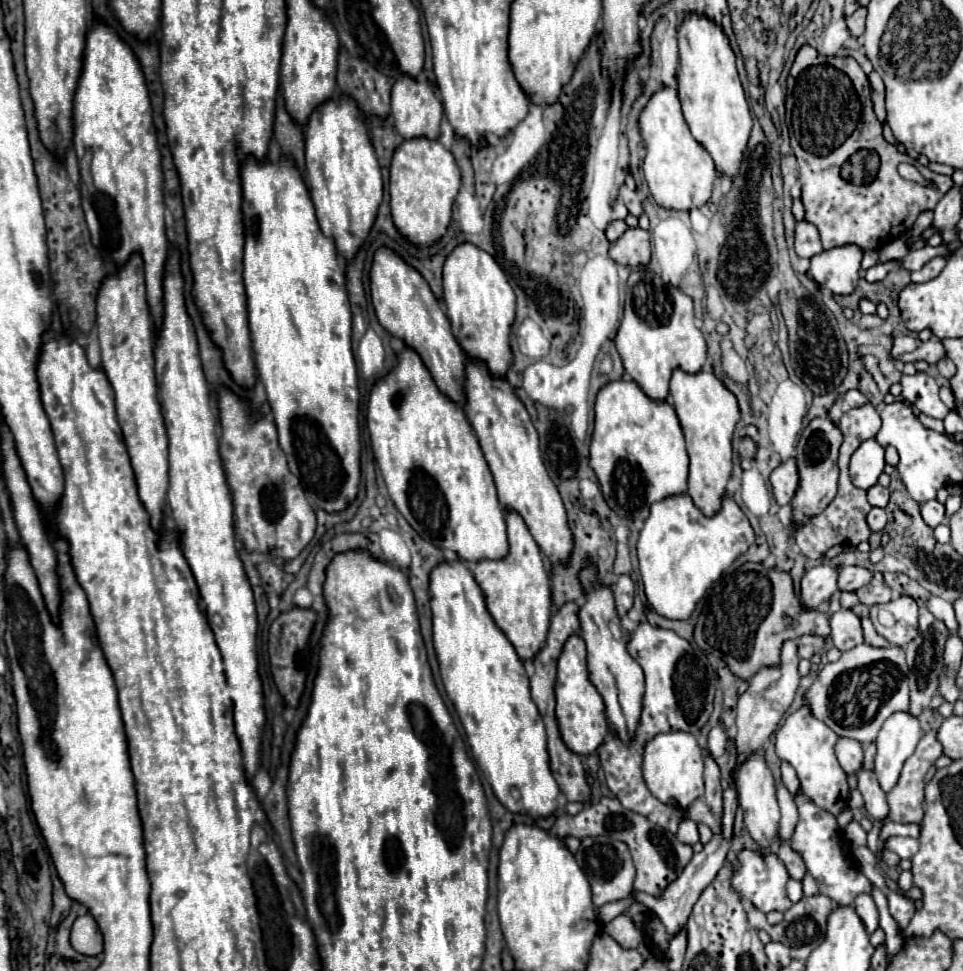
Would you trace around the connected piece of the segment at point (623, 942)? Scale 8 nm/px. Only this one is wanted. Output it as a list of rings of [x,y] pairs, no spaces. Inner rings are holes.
[[[618,914],[612,922],[604,926],[604,930],[622,946],[622,948],[636,948],[642,942],[642,932],[634,926],[628,914]]]

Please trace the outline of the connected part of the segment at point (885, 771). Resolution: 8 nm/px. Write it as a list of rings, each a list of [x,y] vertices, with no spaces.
[[[910,710],[894,712],[880,728],[876,746],[876,766],[874,772],[884,792],[890,792],[900,776],[902,764],[916,750],[918,740],[922,738],[920,722]]]

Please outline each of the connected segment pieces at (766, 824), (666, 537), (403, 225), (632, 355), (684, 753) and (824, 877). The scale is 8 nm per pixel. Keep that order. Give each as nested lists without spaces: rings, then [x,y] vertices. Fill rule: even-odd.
[[[750,756],[738,770],[738,798],[740,798],[740,808],[744,810],[744,826],[752,840],[766,848],[778,838],[778,824],[780,824],[780,808],[776,802],[776,786],[772,772],[766,766],[766,760],[762,756]]]
[[[688,494],[668,496],[666,500],[652,504],[650,516],[644,522],[636,544],[648,604],[664,618],[688,620],[712,582],[716,582],[722,572],[752,544],[754,530],[728,494],[714,518],[706,518]]]
[[[412,138],[396,148],[390,168],[390,210],[402,238],[418,248],[438,242],[450,224],[452,204],[460,188],[460,170],[452,152],[438,140]]]
[[[636,268],[628,278],[624,316],[614,342],[624,364],[624,372],[650,400],[656,402],[664,402],[668,398],[670,376],[676,368],[696,374],[706,362],[706,340],[694,326],[692,300],[678,288],[666,286],[660,276],[648,268]]]
[[[666,732],[654,736],[646,744],[642,772],[648,790],[664,804],[686,810],[696,798],[704,796],[704,756],[698,740],[688,732]]]
[[[804,792],[794,796],[794,802],[798,806],[798,822],[794,828],[794,834],[790,838],[792,850],[800,852],[806,870],[814,876],[818,882],[820,894],[828,896],[838,906],[852,906],[854,898],[862,892],[872,892],[872,882],[858,870],[858,866],[846,856],[844,852],[844,840],[836,822],[836,816],[830,812],[824,812],[820,806],[816,806]]]

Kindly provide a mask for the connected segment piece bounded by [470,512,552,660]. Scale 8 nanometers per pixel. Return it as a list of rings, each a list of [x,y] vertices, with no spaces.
[[[508,512],[506,524],[510,542],[508,556],[502,560],[482,560],[474,564],[470,570],[484,594],[490,616],[494,618],[496,626],[506,634],[506,638],[512,642],[520,660],[534,660],[536,652],[540,652],[540,648],[544,646],[550,626],[552,598],[548,574],[544,570],[544,556],[534,538],[530,536],[524,520],[516,512]]]

